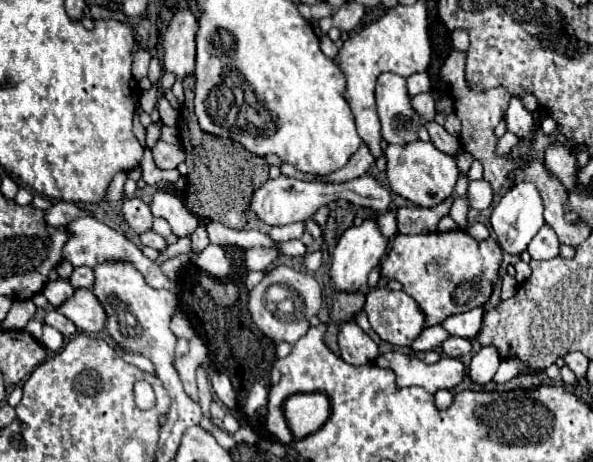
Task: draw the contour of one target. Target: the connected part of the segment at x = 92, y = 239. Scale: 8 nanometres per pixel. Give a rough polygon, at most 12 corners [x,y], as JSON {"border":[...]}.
{"border":[[90,215],[66,227],[74,267],[130,261],[154,289],[176,283],[132,241]]}

